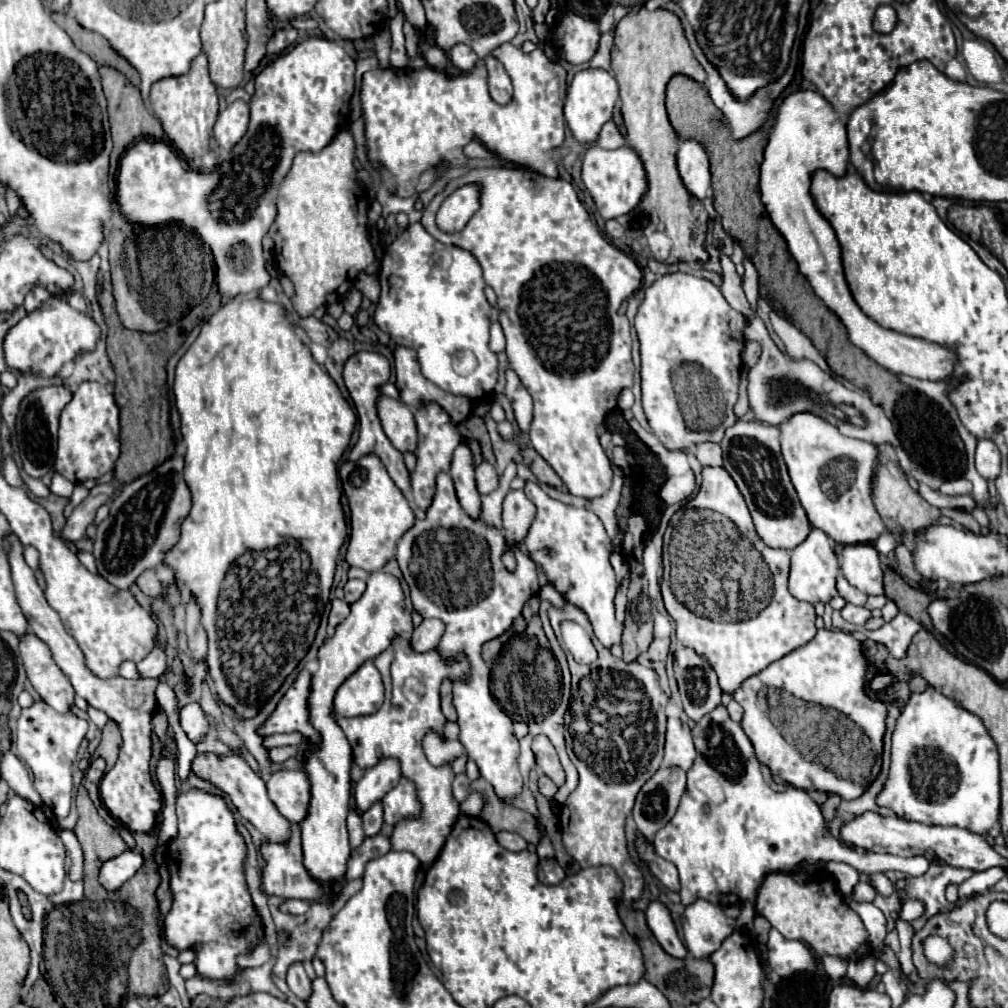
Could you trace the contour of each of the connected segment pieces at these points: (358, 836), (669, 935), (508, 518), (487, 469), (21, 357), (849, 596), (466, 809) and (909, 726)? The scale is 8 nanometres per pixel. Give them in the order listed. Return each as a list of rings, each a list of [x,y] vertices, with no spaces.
[[[350,810],[350,814],[348,814],[348,834],[350,834],[352,848],[358,848],[362,844],[362,840],[366,838],[364,830],[362,830],[362,818],[356,810]]]
[[[652,900],[646,910],[646,922],[656,936],[658,944],[674,958],[686,958],[686,946],[682,944],[678,930],[674,926],[674,920],[670,916],[670,910],[660,900]]]
[[[522,490],[508,492],[508,496],[504,498],[502,520],[504,520],[504,536],[508,544],[514,546],[526,536],[534,520],[534,504],[530,504],[530,500]]]
[[[482,462],[480,466],[476,466],[476,484],[478,484],[478,492],[480,494],[490,494],[498,488],[498,474],[496,468],[488,462]]]
[[[52,296],[38,310],[28,312],[16,326],[4,336],[4,360],[8,368],[18,372],[36,374],[42,378],[52,378],[66,364],[76,360],[76,356],[92,352],[100,342],[100,326],[88,312],[74,310],[68,302]]]
[[[842,574],[838,576],[838,594],[840,594],[846,602],[856,604],[856,606],[864,606],[864,604],[866,604],[866,598],[868,598],[864,592],[860,592],[858,588],[854,588]]]
[[[470,790],[468,798],[464,802],[460,802],[460,810],[468,816],[480,816],[482,814],[482,796],[478,796],[478,792]]]
[[[926,686],[924,692],[914,692],[906,708],[902,710],[896,728],[892,732],[892,754],[888,780],[884,782],[876,804],[894,810],[900,818],[920,824],[958,826],[968,832],[986,836],[990,828],[1000,820],[1000,766],[998,746],[986,726],[974,712],[966,712],[956,700],[942,696],[934,686]]]

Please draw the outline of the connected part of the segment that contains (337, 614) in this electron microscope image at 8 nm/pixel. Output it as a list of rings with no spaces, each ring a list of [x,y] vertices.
[[[334,598],[334,600],[332,600],[332,610],[330,610],[328,624],[330,624],[330,626],[338,626],[348,614],[350,614],[350,606],[348,606],[344,600]]]

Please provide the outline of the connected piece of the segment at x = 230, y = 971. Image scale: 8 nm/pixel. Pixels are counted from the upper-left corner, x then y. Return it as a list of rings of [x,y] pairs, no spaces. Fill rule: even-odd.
[[[190,790],[176,800],[178,836],[168,844],[170,888],[174,904],[164,918],[164,938],[178,950],[194,942],[202,946],[196,956],[200,976],[230,980],[236,976],[236,956],[246,954],[262,936],[262,918],[256,912],[244,884],[242,862],[246,846],[236,830],[234,816],[220,796]],[[232,932],[240,936],[232,936]]]

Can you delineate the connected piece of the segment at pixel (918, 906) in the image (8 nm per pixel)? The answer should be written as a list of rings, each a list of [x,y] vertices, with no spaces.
[[[908,900],[906,904],[904,904],[904,908],[902,908],[902,912],[900,912],[900,918],[904,918],[904,920],[912,920],[912,918],[916,918],[918,916],[918,912],[924,912],[924,905],[920,901]]]

